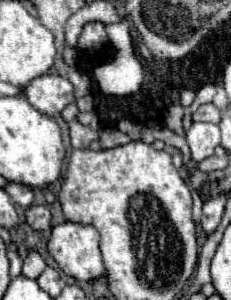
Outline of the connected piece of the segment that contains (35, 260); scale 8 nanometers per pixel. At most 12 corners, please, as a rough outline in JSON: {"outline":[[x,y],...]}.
{"outline":[[28,252],[22,276],[36,280],[46,262],[38,252]]}

